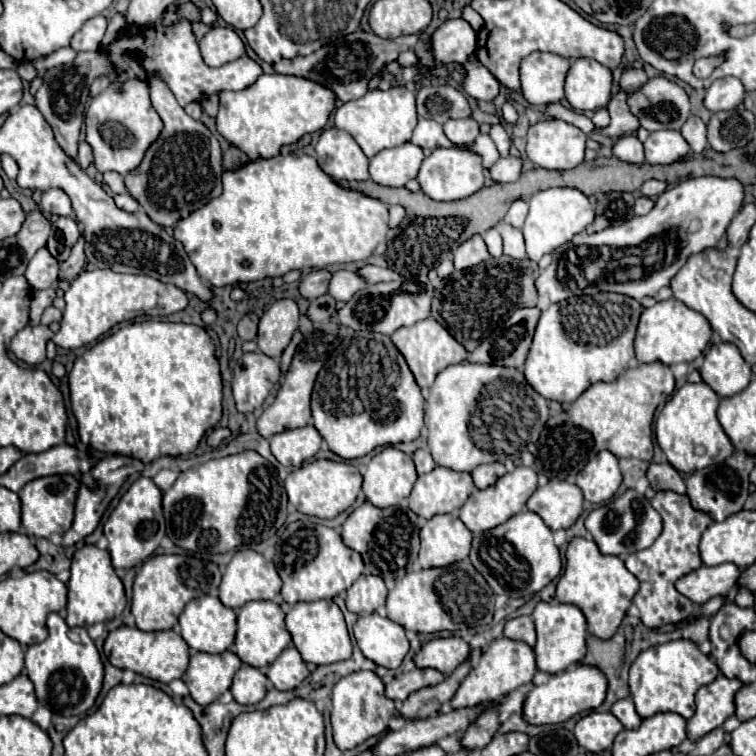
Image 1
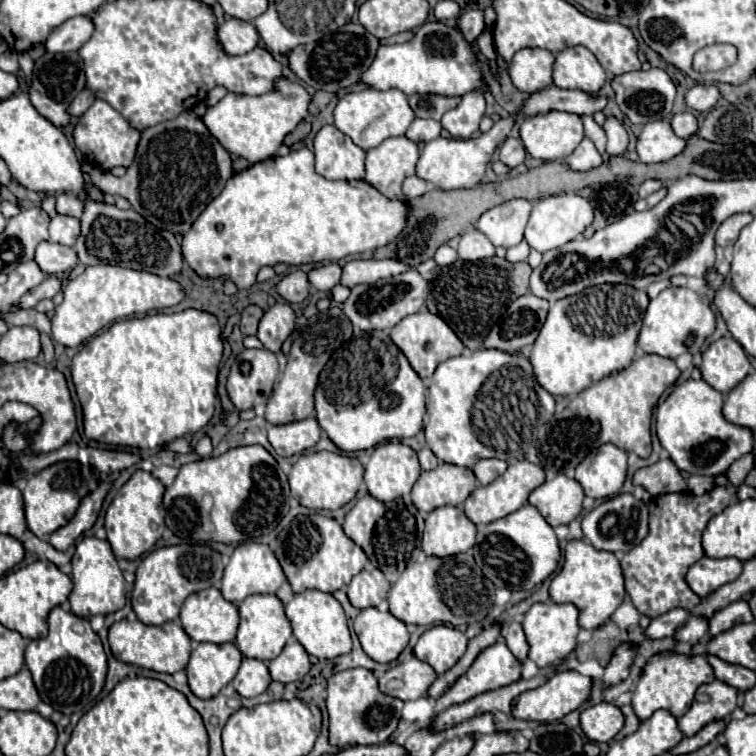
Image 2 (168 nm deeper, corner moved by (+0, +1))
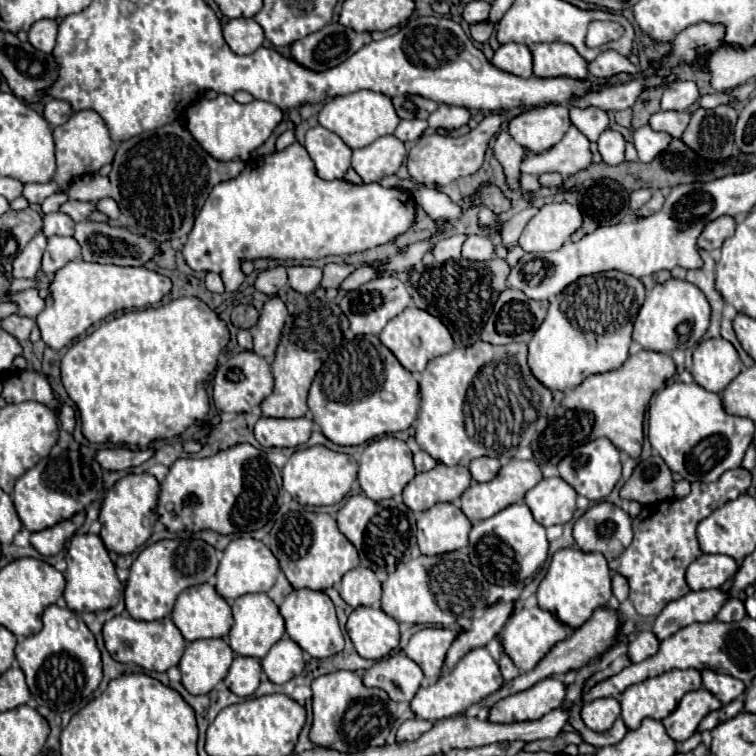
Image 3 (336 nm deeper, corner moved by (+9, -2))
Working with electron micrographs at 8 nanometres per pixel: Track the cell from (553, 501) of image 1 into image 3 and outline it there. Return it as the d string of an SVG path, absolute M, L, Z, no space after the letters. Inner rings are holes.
M544 478L526 492L524 502L528 504L534 520L548 528L572 520L576 510L576 492L562 478Z

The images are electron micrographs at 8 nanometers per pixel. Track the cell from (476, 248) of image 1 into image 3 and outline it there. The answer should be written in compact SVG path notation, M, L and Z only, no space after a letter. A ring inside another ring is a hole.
M468 236L462 246L462 258L466 260L492 260L492 242L488 236Z

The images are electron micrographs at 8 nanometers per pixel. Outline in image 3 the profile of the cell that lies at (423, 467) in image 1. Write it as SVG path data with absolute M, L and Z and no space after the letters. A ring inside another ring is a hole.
M414 448L414 466L416 466L416 472L428 472L436 466L436 460L432 456L428 456L424 450L420 448Z

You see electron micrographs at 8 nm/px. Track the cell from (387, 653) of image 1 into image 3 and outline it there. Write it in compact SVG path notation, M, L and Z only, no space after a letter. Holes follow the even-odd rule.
M356 608L346 622L346 632L356 652L368 660L386 658L400 642L398 622L374 608Z

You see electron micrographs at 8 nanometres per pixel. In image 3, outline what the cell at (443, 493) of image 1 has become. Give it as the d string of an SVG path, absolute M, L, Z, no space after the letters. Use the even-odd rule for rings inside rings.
M436 464L430 472L416 474L404 488L404 504L414 510L428 510L438 502L456 502L470 486L470 472L466 466Z

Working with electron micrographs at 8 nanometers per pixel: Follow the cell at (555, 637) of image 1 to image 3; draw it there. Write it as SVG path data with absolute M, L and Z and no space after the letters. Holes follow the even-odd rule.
M534 606L534 608L522 608L518 614L508 618L508 622L504 626L504 634L502 634L502 644L504 644L504 650L508 652L508 656L518 666L518 670L528 672L552 650L552 646L562 642L566 636L568 636L566 626L552 612Z

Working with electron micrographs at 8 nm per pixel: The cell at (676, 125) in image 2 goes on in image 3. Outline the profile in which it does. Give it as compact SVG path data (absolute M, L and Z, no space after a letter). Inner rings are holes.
M658 112L650 118L652 130L666 132L672 138L680 138L690 122L690 112Z

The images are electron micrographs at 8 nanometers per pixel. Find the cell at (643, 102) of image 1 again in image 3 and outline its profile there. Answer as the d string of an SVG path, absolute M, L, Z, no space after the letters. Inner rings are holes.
M602 52L592 64L588 64L588 70L590 74L596 78L596 80L608 80L616 74L638 74L640 68L630 64L628 58L620 56L618 52Z

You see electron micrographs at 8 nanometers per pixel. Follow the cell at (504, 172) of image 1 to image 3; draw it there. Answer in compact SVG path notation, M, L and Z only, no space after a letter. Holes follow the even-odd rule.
M500 132L496 136L496 144L494 144L492 150L494 150L496 160L504 168L508 184L512 186L512 190L516 190L516 186L518 186L518 174L520 174L520 164L522 164L522 156L524 156L524 148L520 148L520 144L516 144L508 132Z

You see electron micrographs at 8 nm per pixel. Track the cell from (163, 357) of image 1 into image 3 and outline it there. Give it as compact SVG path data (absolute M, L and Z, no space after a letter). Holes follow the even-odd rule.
M180 298L158 308L126 312L74 342L64 354L60 370L62 384L78 406L84 438L92 444L114 442L148 448L154 440L180 436L196 420L204 420L208 414L206 378L216 368L228 340L228 328L214 310L198 298Z

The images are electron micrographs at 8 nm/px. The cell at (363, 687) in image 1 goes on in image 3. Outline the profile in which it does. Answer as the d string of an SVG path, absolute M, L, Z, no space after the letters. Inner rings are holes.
M338 670L316 678L312 682L312 692L314 720L310 740L316 746L334 748L338 752L360 752L368 746L384 746L394 722L390 714L394 704L384 690L366 688L356 672Z

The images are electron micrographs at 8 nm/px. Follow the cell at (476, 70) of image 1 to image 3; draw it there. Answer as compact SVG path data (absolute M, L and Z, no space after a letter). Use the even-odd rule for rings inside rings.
M606 130L598 138L598 152L602 154L606 164L620 164L624 162L624 136L616 130Z

